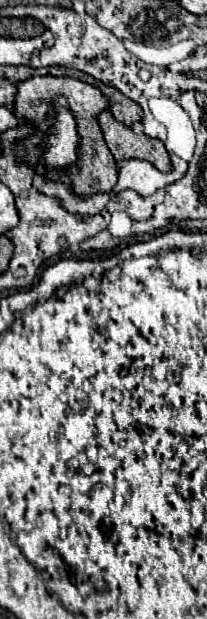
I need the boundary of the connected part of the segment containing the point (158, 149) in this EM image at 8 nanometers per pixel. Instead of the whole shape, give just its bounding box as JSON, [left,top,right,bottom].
[98,111,170,171]

